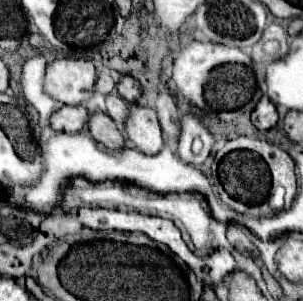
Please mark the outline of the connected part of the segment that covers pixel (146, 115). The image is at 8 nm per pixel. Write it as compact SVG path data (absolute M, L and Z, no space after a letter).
M141 102L129 104L129 116L125 120L125 134L135 144L135 148L145 154L157 154L163 146L157 112L149 106L143 106Z

